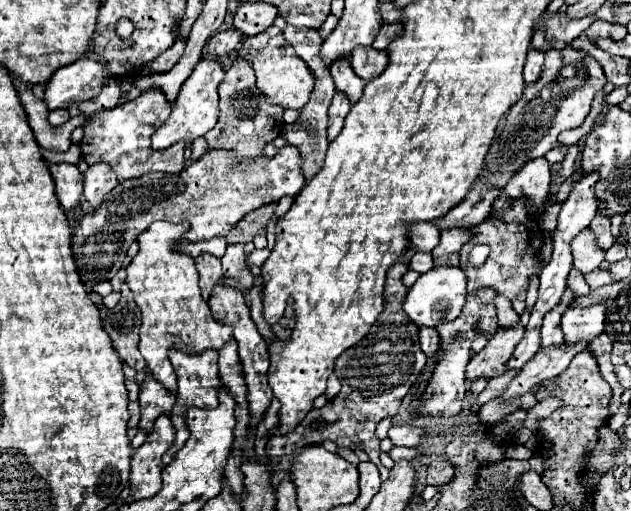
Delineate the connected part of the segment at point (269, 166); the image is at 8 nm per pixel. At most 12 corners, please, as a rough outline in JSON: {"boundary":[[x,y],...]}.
{"boundary":[[292,144],[232,162],[206,150],[180,174],[126,180],[72,234],[90,288],[110,280],[156,220],[188,242],[244,214],[304,182]]}

